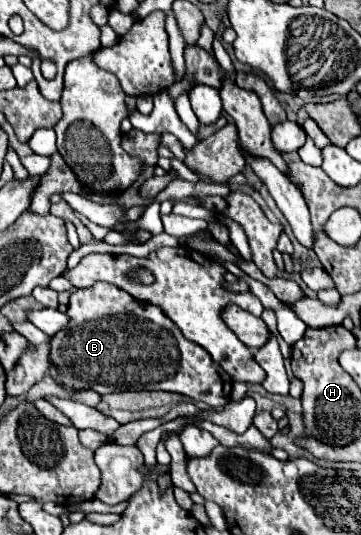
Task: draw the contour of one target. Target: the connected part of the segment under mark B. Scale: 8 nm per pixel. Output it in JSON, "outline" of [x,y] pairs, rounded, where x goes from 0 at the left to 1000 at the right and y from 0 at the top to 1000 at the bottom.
{"outline":[[[266,527],[249,538],[205,542],[188,568],[188,613],[144,632],[139,677],[166,680],[166,710],[188,710],[199,725],[255,725],[277,736],[338,733],[338,729],[465,729],[499,733],[537,748],[571,751],[576,759],[620,759],[637,748],[643,710],[609,692],[609,684],[576,665],[560,647],[543,639],[510,636],[510,624],[488,606],[443,579],[432,568],[404,568],[360,553],[349,542]]]}

